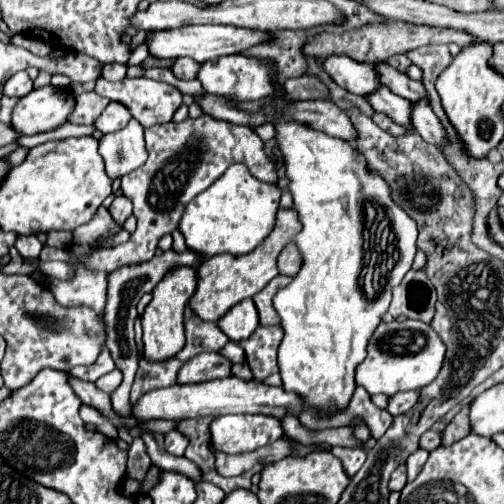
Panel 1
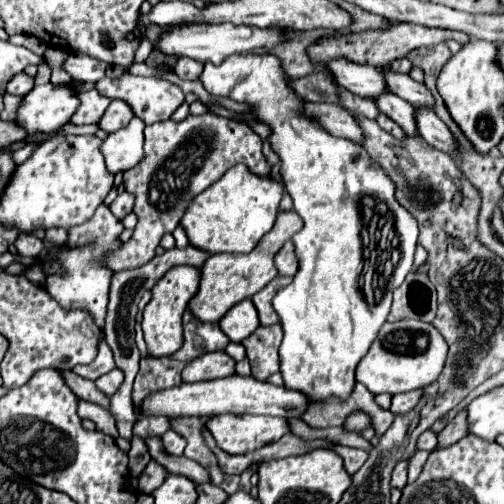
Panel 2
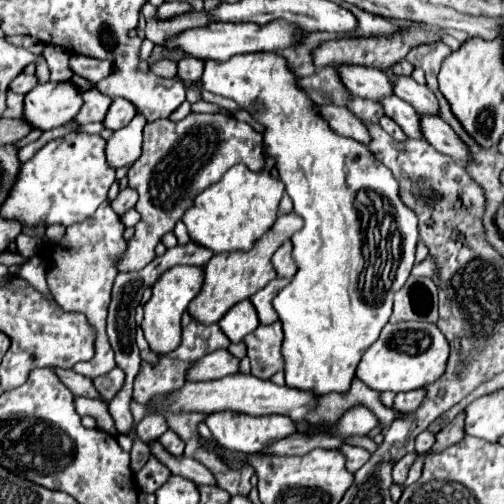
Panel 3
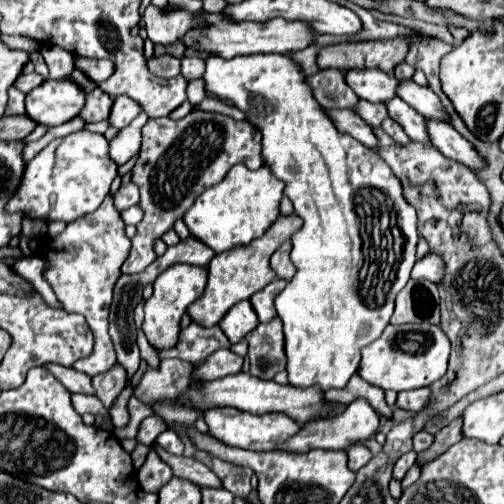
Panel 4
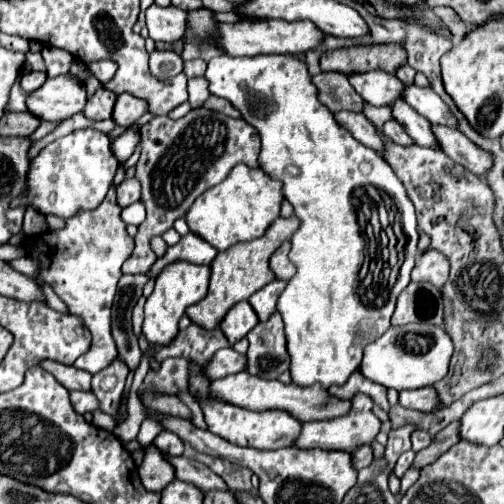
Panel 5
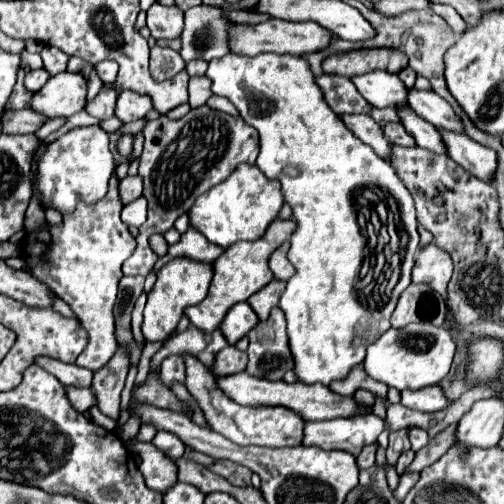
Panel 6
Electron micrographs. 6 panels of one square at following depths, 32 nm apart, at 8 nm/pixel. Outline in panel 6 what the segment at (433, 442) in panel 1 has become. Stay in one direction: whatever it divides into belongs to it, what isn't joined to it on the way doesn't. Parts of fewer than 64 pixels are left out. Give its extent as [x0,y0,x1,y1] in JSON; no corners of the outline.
[408,426,428,452]

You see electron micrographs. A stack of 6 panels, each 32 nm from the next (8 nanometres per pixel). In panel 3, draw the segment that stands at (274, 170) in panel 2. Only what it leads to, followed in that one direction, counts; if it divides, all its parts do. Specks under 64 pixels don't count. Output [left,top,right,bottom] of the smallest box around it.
[182,164,284,252]

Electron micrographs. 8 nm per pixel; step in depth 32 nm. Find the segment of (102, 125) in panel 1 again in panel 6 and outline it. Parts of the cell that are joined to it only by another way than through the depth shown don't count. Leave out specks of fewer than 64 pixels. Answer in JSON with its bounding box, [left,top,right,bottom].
[116,90,152,124]

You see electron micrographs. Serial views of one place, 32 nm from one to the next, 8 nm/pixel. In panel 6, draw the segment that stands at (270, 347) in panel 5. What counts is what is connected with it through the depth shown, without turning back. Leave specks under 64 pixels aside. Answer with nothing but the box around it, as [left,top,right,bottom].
[246,306,292,380]

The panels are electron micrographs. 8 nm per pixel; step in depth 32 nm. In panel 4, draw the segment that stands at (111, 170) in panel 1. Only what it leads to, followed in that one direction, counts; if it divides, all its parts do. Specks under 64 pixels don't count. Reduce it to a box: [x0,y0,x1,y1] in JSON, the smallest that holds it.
[110,114,148,166]

